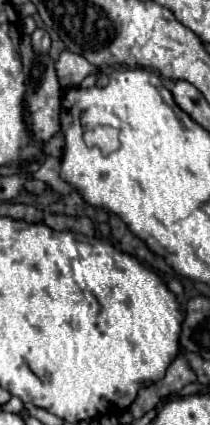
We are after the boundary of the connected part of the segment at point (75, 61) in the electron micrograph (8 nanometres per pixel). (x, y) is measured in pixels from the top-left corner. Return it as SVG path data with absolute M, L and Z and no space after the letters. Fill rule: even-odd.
M64 50L58 60L54 62L56 66L56 74L58 74L58 80L64 88L70 88L70 86L80 86L80 82L88 76L88 74L94 74L96 72L96 66L92 66L90 62L86 62L86 58L82 58L80 54L74 54L74 52L68 52Z

